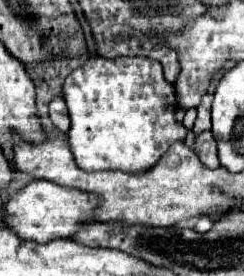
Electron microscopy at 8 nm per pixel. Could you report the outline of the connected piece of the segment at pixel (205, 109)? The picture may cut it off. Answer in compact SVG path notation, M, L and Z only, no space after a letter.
M205 95L203 103L197 107L197 121L193 125L195 135L211 129L211 101L213 101L213 95Z

